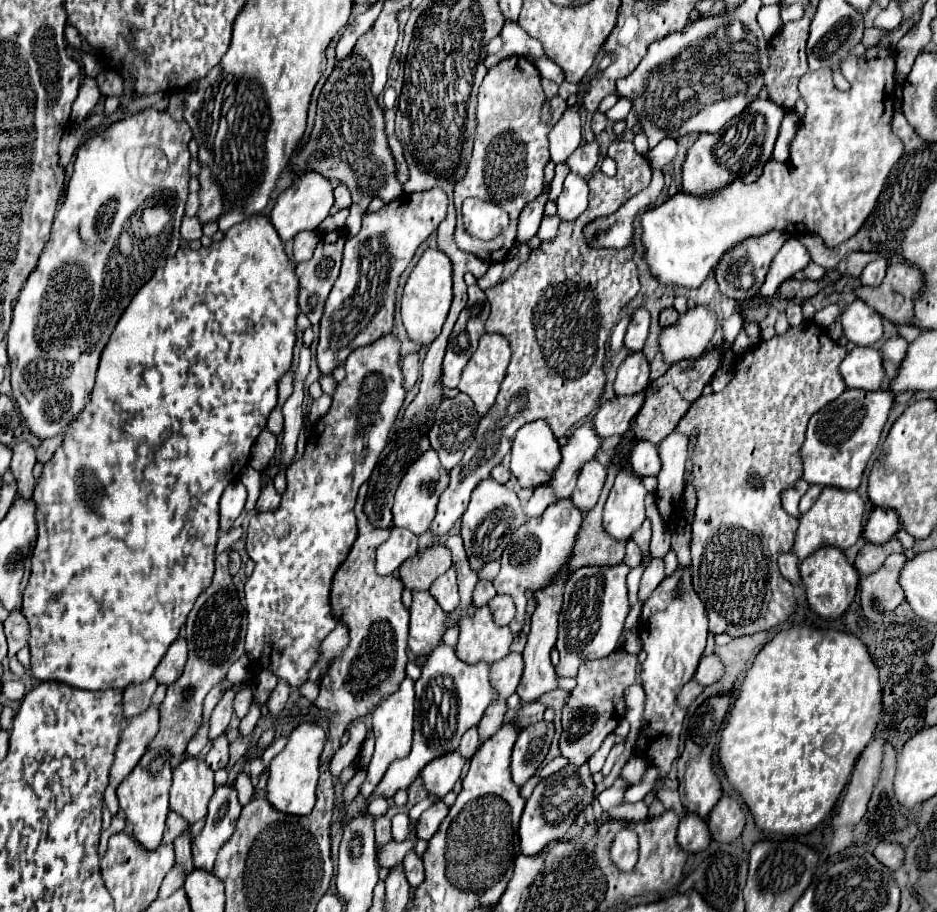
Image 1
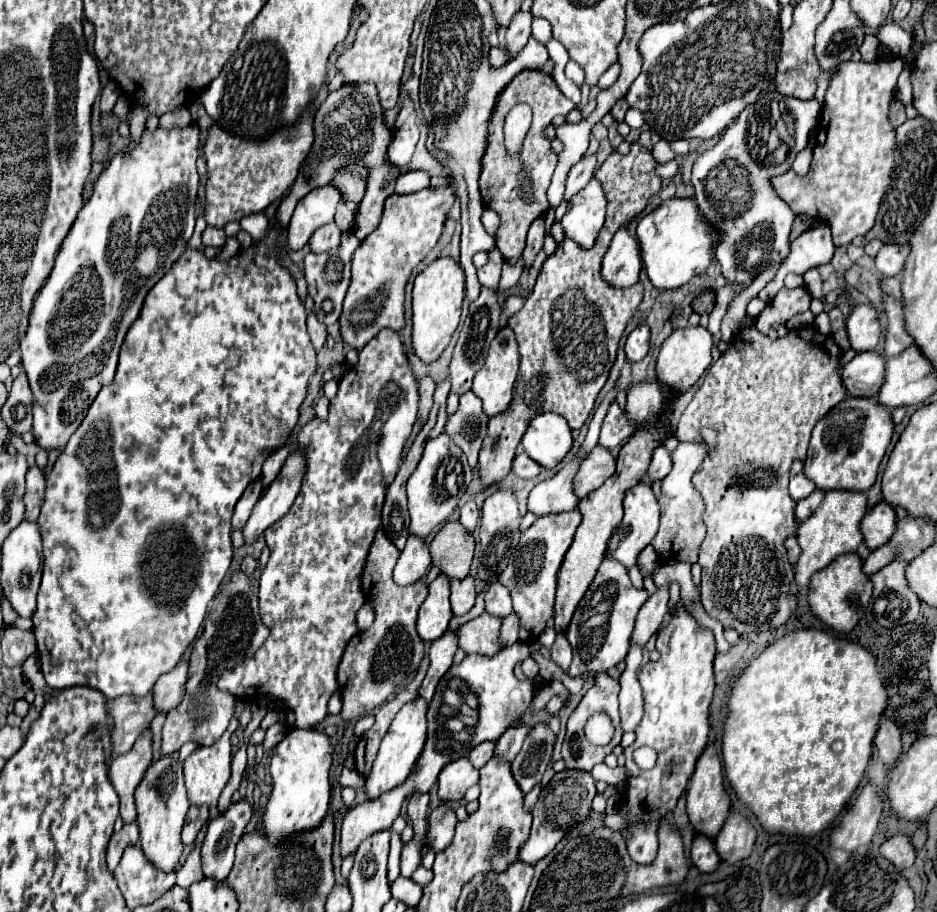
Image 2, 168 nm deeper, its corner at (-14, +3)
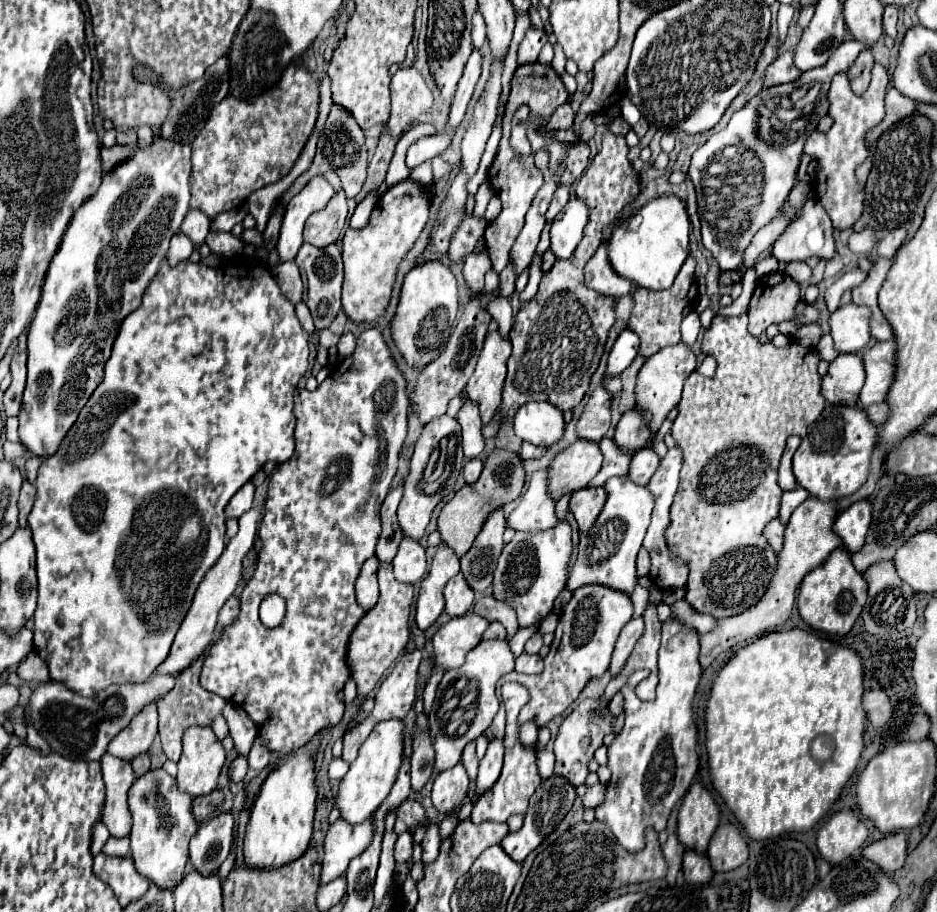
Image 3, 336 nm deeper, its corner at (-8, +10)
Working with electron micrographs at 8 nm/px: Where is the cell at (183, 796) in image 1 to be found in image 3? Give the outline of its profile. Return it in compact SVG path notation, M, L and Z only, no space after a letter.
M189 727L183 735L183 755L177 763L179 789L191 797L217 789L225 749L211 727Z

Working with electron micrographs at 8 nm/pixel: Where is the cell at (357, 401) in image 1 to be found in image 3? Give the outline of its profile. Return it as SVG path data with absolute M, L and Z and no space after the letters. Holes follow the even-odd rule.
M371 327L361 331L361 335L357 337L357 349L353 351L351 357L337 361L337 365L331 369L329 377L319 385L319 389L315 393L309 393L307 389L297 389L295 391L295 417L297 417L297 425L295 425L295 451L293 455L281 463L275 473L271 475L269 481L269 491L267 491L267 501L265 501L265 515L261 519L259 525L259 537L263 541L263 549L257 557L257 569L253 573L253 577L249 579L249 583L245 585L243 593L241 593L241 613L237 617L235 623L231 623L221 637L217 637L213 641L213 647L209 649L209 655L205 657L203 669L201 669L201 685L203 689L221 695L223 699L243 707L249 717L257 723L259 733L265 741L265 745L271 749L271 753L291 753L297 747L301 747L303 743L307 743L315 733L319 733L325 727L337 725L343 717L343 709L345 705L337 699L337 691L343 689L345 681L349 679L349 669L345 667L345 643L353 631L353 627L359 623L361 615L365 613L357 601L355 601L355 579L361 571L361 565L375 555L375 543L377 543L377 535L381 531L381 521L379 521L379 509L381 503L391 487L391 481L395 477L397 471L397 459L399 459L399 451L401 445L405 441L407 435L407 413L409 413L409 397L405 391L405 377L399 371L395 359L391 357L391 351L383 339L383 333L379 327ZM267 595L281 595L287 601L287 613L281 625L267 629L261 625L259 621L259 605L263 601L263 597Z

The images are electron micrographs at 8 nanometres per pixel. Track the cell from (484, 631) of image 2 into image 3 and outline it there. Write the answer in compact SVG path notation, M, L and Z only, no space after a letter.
M467 611L461 617L453 617L433 635L433 651L435 665L441 665L445 671L453 667L461 667L465 663L465 655L479 645L481 635L489 627L487 619Z

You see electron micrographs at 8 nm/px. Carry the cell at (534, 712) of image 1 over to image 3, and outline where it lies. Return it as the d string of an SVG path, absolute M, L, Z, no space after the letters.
M489 739L487 753L485 753L485 757L479 763L477 789L475 789L477 793L485 793L497 781L497 777L501 773L501 765L503 765L503 753L505 753L503 739Z

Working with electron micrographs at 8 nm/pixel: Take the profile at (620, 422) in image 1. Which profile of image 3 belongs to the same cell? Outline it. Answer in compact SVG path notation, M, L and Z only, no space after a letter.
M597 387L593 391L577 423L577 433L581 439L599 443L605 437L611 425L611 399L613 397L605 387Z

